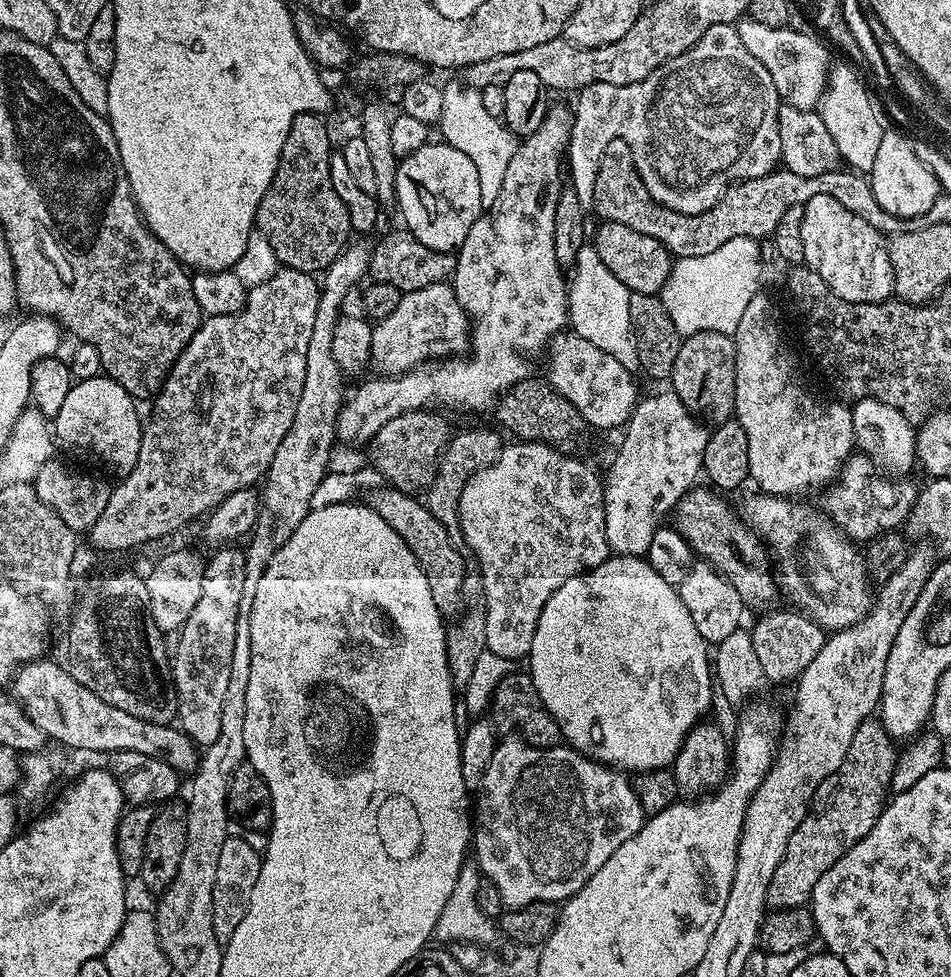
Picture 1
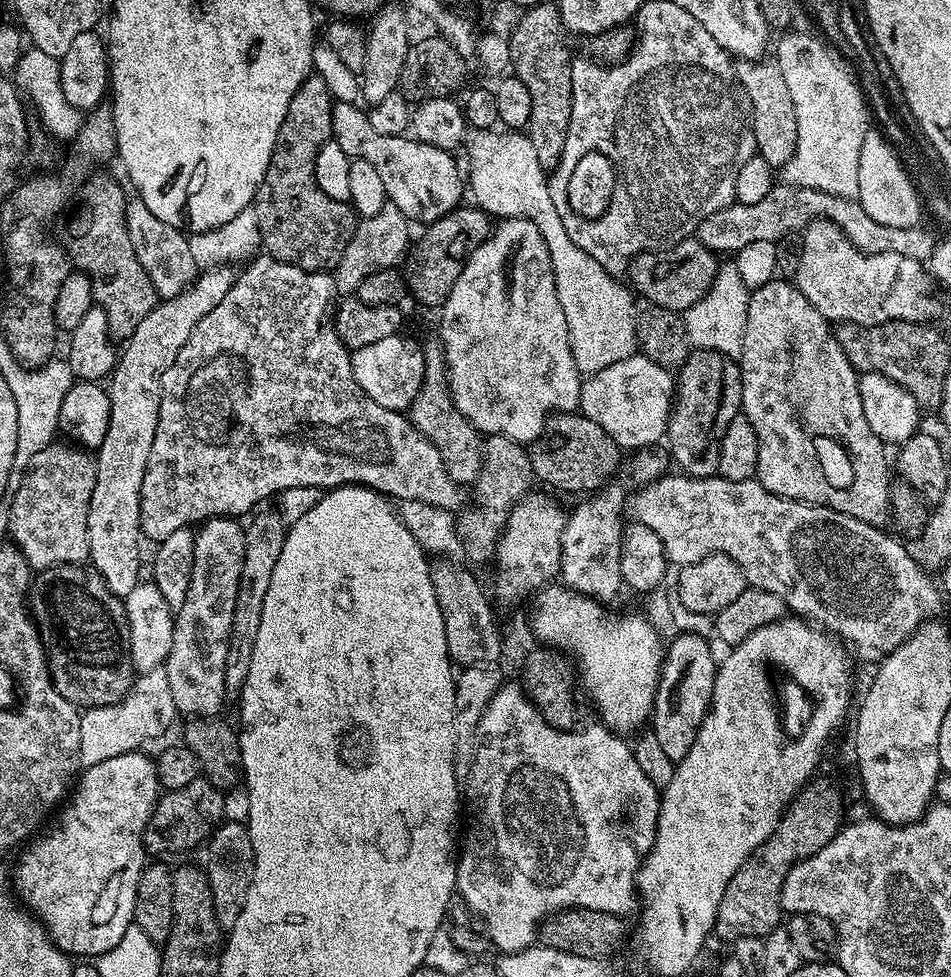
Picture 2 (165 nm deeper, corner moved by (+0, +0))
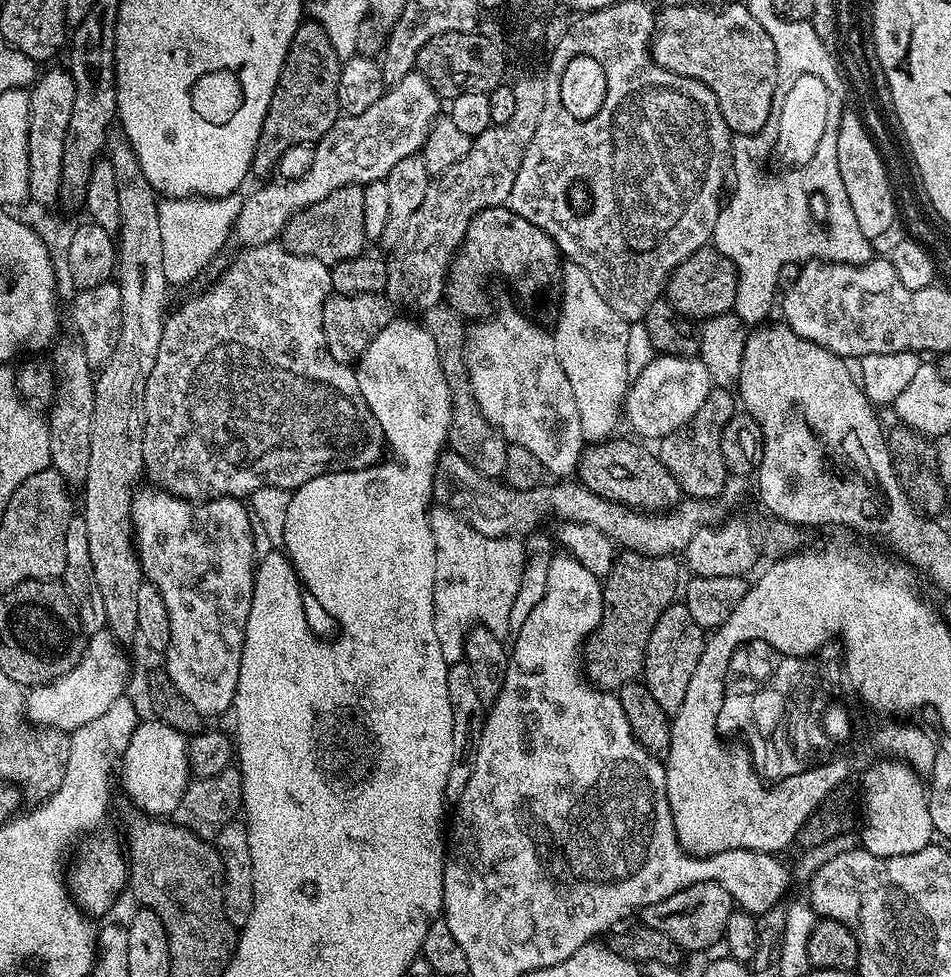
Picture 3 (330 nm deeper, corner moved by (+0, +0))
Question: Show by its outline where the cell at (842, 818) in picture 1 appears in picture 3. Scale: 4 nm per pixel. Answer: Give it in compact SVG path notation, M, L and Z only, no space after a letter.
M695 884L686 886L686 890L678 890L678 894L670 894L657 904L651 904L642 909L643 927L657 928L662 934L674 938L685 953L707 953L710 946L721 943L726 930L726 918L734 911L732 896L718 884Z

